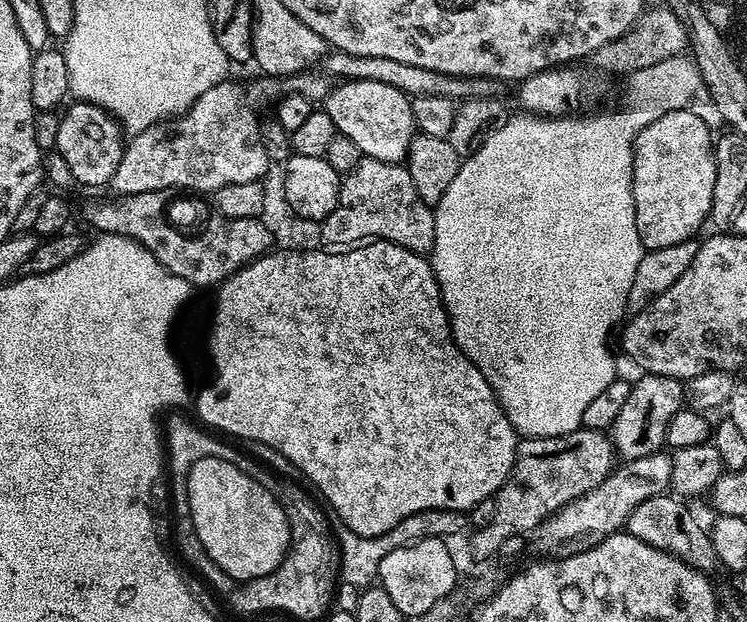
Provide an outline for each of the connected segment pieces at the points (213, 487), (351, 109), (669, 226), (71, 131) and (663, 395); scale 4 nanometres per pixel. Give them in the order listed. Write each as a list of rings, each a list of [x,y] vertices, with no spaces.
[[[198,458],[188,471],[189,517],[206,554],[237,582],[262,578],[284,561],[292,542],[284,507],[251,471],[222,458]]]
[[[348,78],[339,84],[342,85],[333,87],[322,104],[323,111],[334,118],[337,133],[350,138],[367,159],[395,164],[407,161],[410,142],[417,133],[408,95],[386,82]]]
[[[674,110],[647,124],[632,150],[634,210],[645,249],[693,239],[712,215],[715,181],[714,132],[698,114]]]
[[[72,102],[63,109],[55,151],[60,152],[69,174],[78,183],[85,184],[88,188],[111,185],[114,170],[118,170],[118,162],[122,162],[125,143],[126,136],[120,121],[97,104]]]
[[[644,374],[640,381],[632,384],[630,398],[626,398],[621,413],[612,423],[610,439],[615,455],[629,461],[661,451],[665,447],[666,426],[670,426],[670,418],[674,418],[685,404],[686,388],[681,381],[673,376]]]

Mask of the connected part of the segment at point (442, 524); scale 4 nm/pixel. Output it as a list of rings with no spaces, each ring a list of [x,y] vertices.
[[[422,510],[418,514],[410,514],[410,518],[402,518],[398,526],[386,530],[386,534],[377,536],[359,536],[354,534],[342,521],[333,519],[331,521],[332,534],[336,539],[338,551],[340,553],[339,579],[345,584],[358,589],[369,587],[377,579],[380,563],[390,550],[398,550],[402,546],[412,544],[416,540],[425,538],[449,538],[456,536],[465,527],[469,527],[470,520],[463,512],[451,512],[450,510]]]

